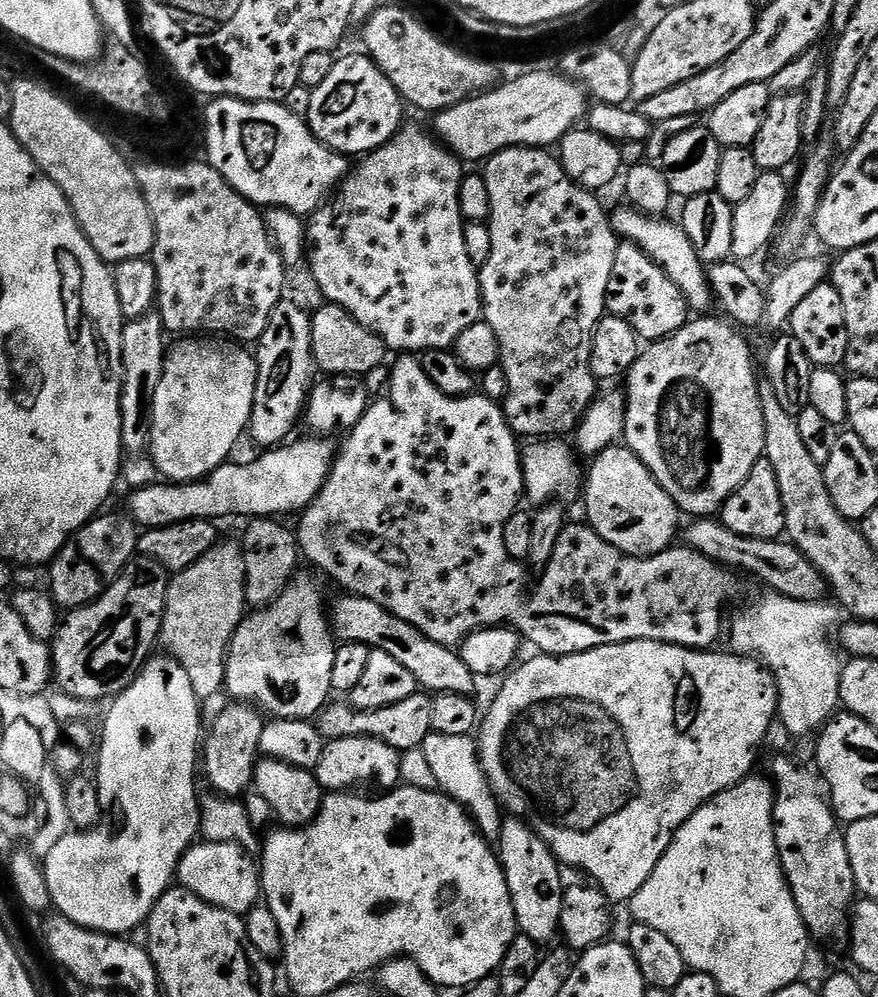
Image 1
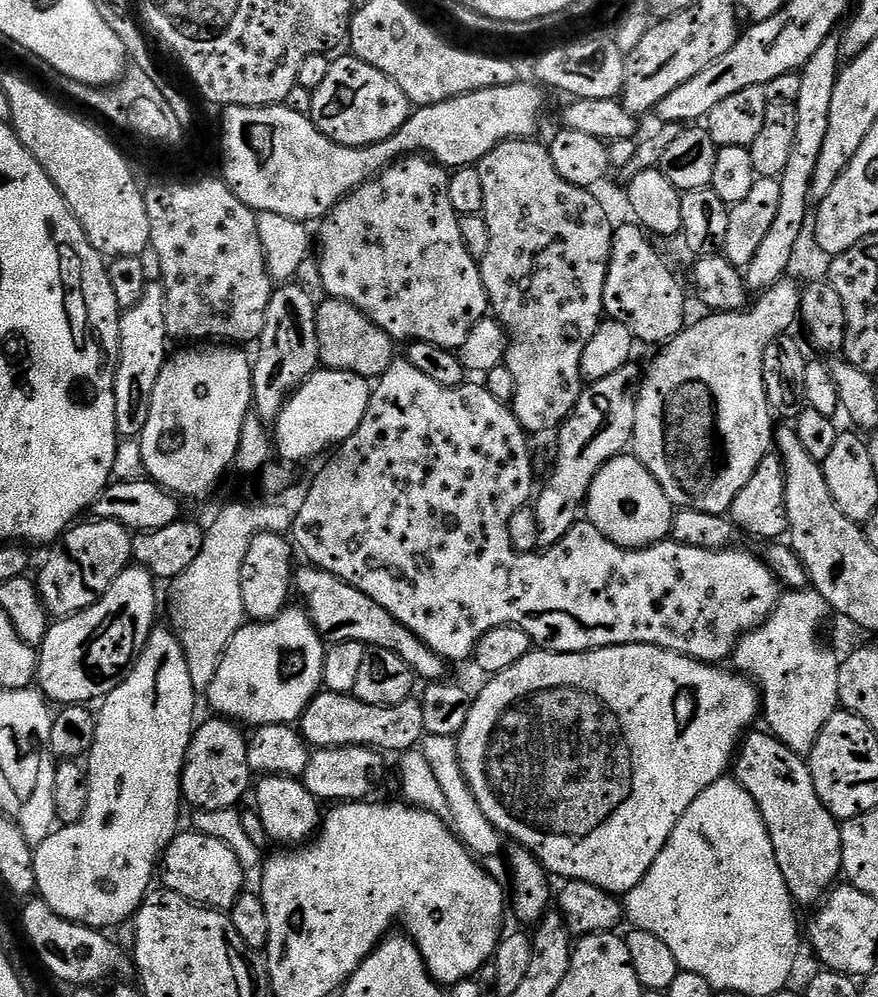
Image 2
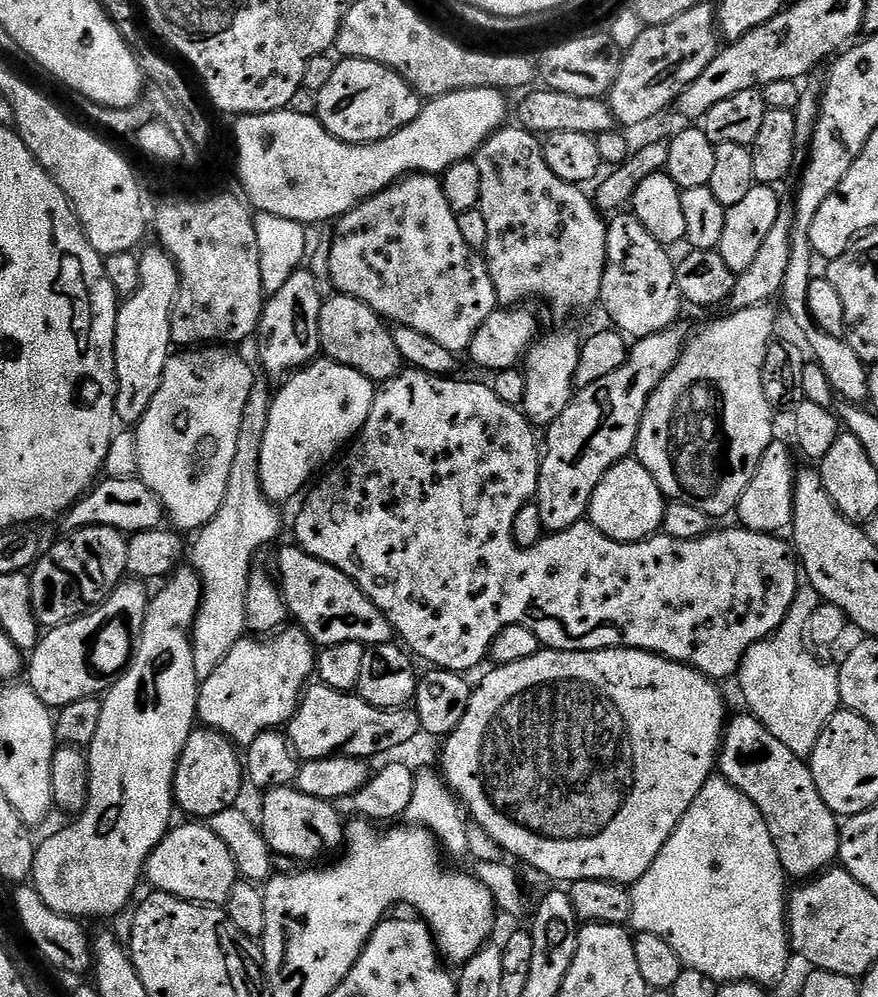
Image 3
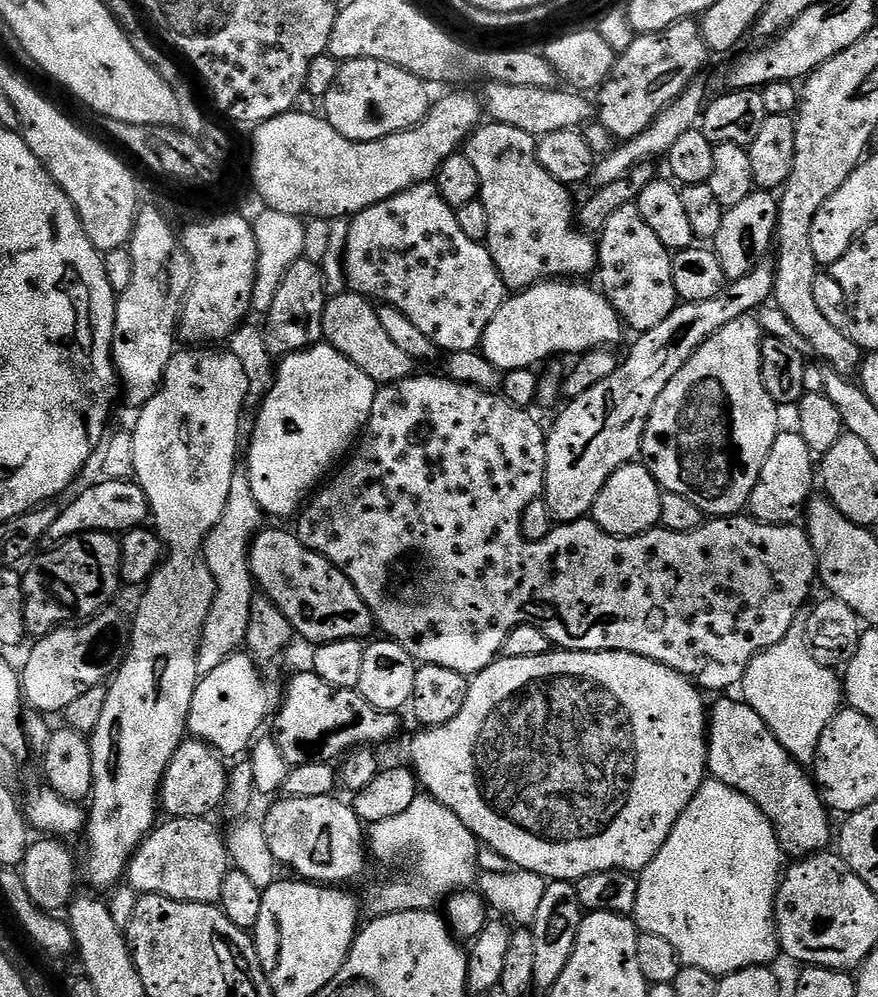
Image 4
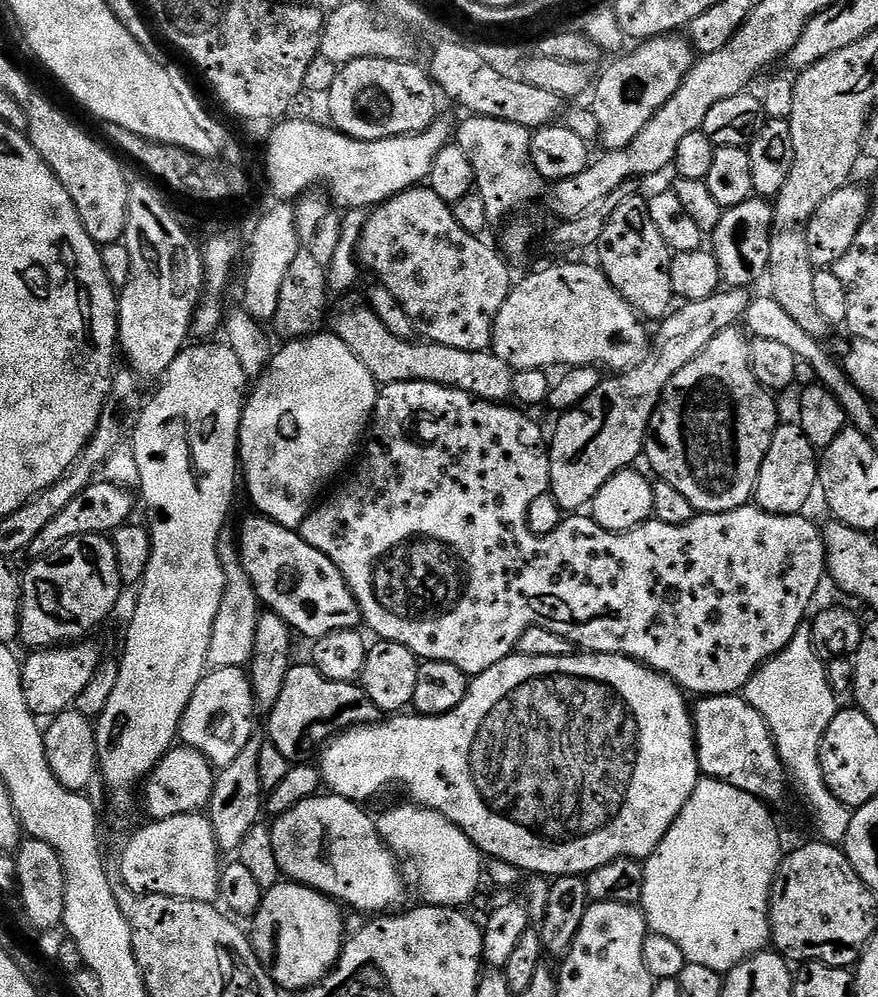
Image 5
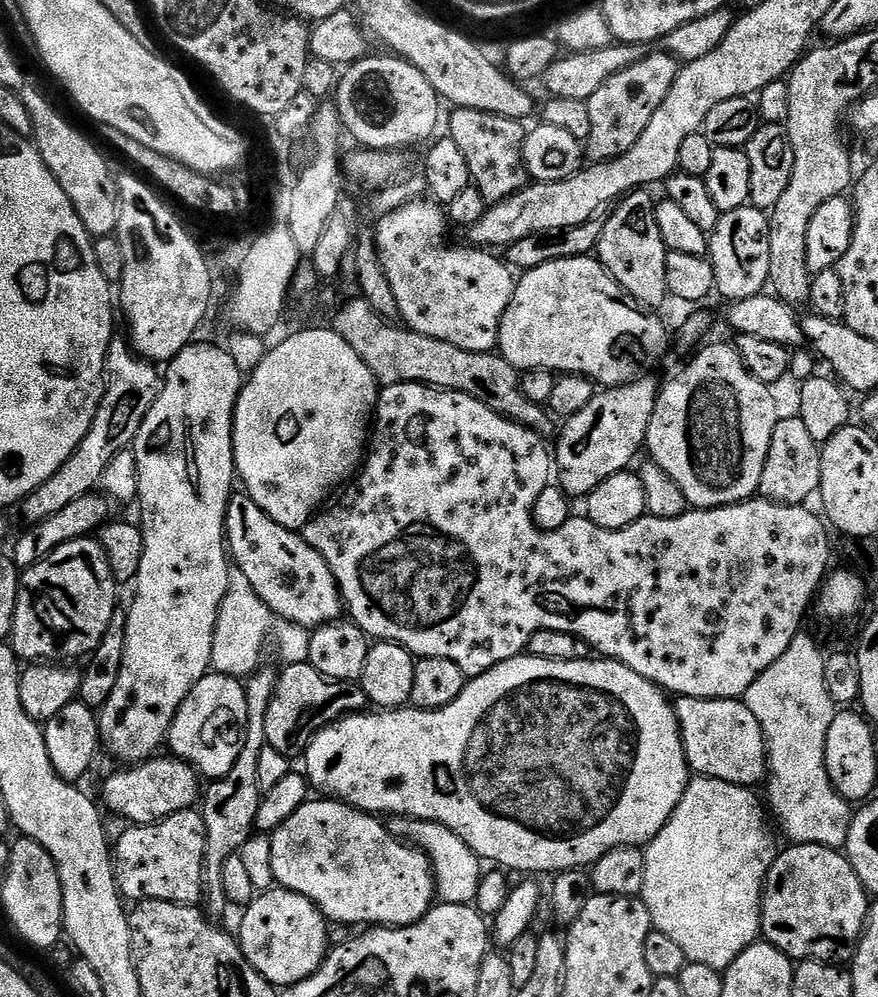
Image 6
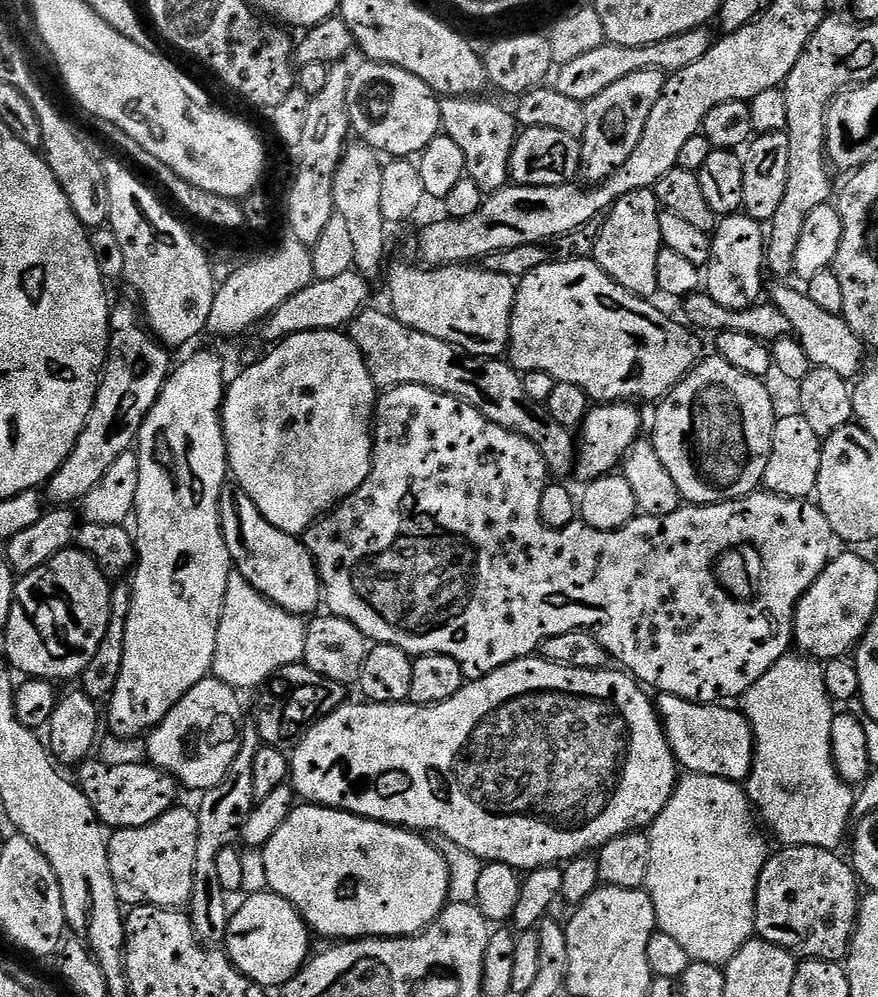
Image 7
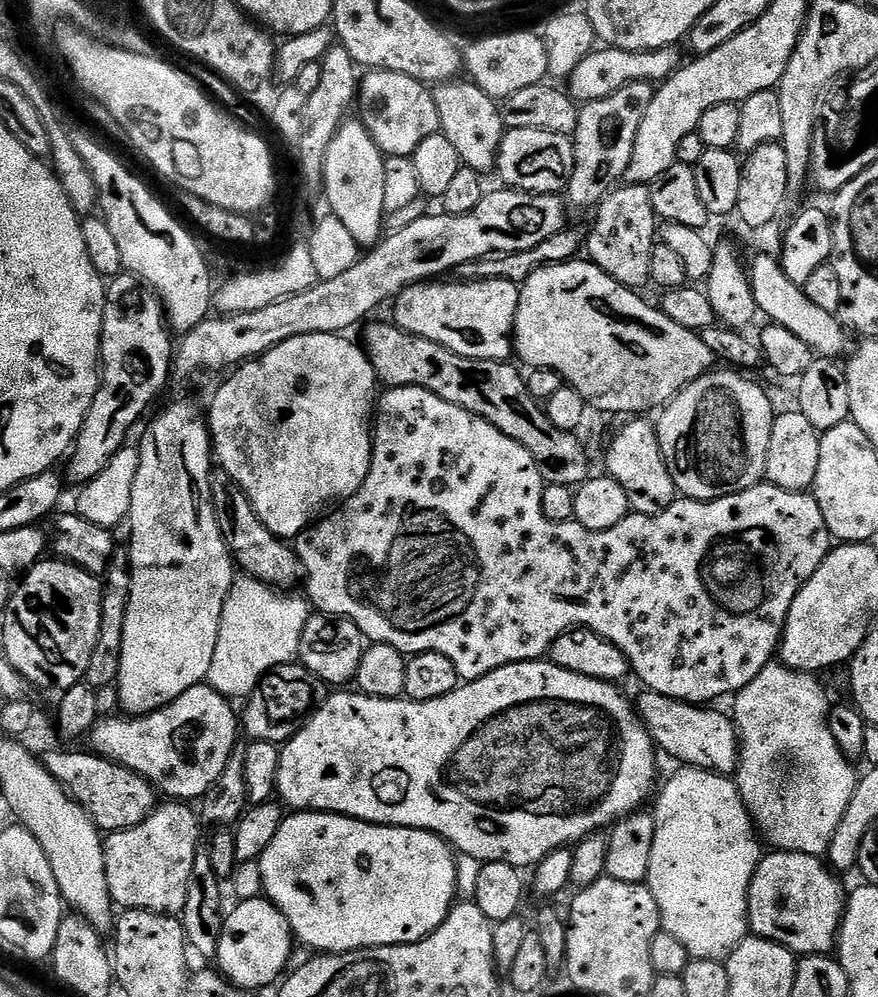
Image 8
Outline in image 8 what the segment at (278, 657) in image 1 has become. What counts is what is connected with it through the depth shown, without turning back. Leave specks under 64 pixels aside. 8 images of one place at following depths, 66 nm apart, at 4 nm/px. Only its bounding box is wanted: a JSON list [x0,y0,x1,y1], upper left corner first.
[90,682,238,802]

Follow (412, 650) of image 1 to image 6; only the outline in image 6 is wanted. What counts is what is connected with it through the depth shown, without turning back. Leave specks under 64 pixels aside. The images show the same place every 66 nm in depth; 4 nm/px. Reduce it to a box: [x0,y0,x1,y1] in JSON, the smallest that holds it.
[224,492,344,630]

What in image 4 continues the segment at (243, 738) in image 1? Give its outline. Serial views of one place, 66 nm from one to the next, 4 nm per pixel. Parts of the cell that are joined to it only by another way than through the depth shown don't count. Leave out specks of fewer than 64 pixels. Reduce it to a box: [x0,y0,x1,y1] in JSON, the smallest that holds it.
[160,738,230,818]

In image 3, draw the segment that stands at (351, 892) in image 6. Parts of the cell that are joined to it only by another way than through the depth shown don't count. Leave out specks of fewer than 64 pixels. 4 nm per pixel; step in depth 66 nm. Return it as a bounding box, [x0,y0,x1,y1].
[258,786,346,862]

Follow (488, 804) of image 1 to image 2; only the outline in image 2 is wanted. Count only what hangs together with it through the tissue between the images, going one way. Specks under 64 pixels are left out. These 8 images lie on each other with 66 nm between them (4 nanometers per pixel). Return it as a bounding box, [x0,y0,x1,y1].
[422,735,506,858]

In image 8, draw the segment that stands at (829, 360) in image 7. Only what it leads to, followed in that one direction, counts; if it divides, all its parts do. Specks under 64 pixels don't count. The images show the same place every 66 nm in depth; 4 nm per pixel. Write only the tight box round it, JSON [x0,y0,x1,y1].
[746,255,850,358]

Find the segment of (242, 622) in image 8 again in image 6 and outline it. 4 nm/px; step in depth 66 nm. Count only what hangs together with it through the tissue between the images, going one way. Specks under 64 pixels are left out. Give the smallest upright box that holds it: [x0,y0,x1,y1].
[211,570,310,676]

